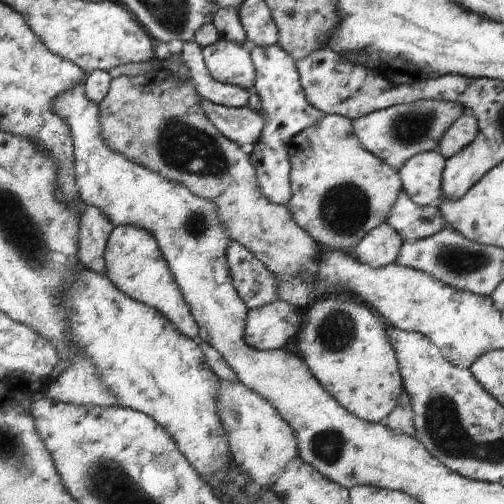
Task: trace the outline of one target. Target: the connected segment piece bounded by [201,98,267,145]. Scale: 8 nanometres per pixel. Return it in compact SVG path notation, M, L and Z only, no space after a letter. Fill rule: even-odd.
M201 98L201 107L219 131L239 145L255 144L267 121L262 112L248 106L223 107Z

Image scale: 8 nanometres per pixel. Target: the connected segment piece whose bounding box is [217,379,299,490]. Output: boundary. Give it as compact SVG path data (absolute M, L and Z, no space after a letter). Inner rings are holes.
M220 379L217 403L220 409L219 418L227 431L234 464L244 473L250 474L254 482L263 489L270 489L290 460L299 456L294 429L265 398L240 381Z

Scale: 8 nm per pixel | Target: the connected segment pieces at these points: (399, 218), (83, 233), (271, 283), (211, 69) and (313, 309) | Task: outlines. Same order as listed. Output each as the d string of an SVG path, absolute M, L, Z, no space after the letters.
M402 190L387 218L388 224L401 234L403 241L422 240L448 226L437 205L419 207Z
M87 205L80 214L78 258L86 269L105 275L104 251L115 225L94 205Z
M230 240L225 255L235 291L249 309L279 300L276 276L246 247Z
M224 37L215 44L201 47L208 74L218 82L248 89L250 95L256 93L256 71L250 48L252 45L237 45Z
M325 296L303 311L302 324L297 332L298 348L310 372L318 382L348 412L362 420L378 423L384 420L396 407L399 396L405 391L399 371L396 353L387 337L386 324L366 304L339 300L336 296Z

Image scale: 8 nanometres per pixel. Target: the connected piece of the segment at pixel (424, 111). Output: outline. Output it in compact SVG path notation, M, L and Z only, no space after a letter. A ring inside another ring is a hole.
M418 99L411 103L377 110L351 121L354 134L359 138L362 148L399 171L415 154L438 150L439 140L444 133L466 111L462 104L454 101Z

